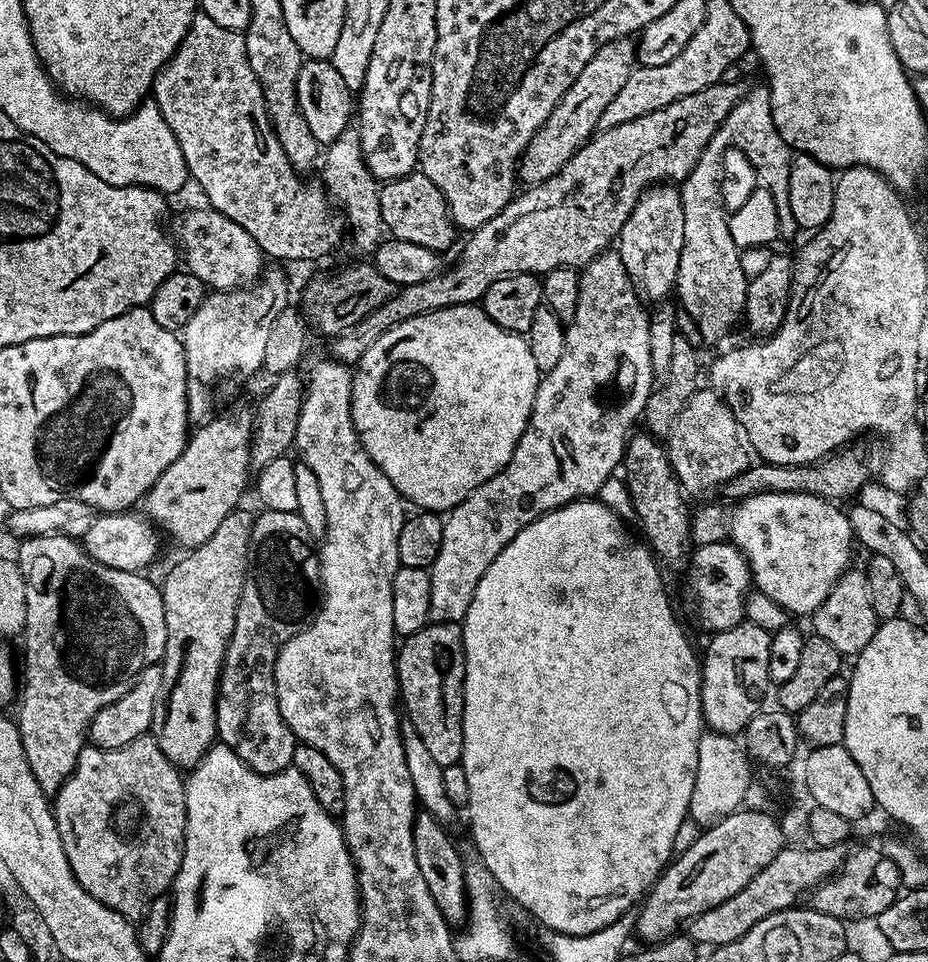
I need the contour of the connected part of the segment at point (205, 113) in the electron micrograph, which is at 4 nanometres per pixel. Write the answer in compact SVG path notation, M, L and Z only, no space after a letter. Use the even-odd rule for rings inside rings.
M197 11L178 50L156 76L150 96L156 101L162 118L166 118L166 126L174 130L178 146L182 146L182 158L186 158L189 177L204 191L208 199L205 201L215 212L238 222L238 226L258 242L265 257L320 260L339 246L341 217L334 211L327 191L319 183L303 184L300 181L303 179L286 158L268 121L266 98L254 70L250 70L246 42L241 33L226 30L226 26L218 26L218 22L206 18L204 12Z

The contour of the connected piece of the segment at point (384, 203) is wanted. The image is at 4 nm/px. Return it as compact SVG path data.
M419 170L397 180L389 180L380 188L380 222L391 239L418 242L418 246L426 246L441 254L447 253L447 248L458 235L442 190L438 190L438 186L434 186L434 182Z

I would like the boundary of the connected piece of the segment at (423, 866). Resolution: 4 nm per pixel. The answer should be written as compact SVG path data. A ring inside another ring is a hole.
M423 810L417 811L416 821L412 827L414 858L418 862L418 870L422 870L422 878L426 881L426 886L430 886L430 894L444 921L450 926L460 926L468 919L468 890L464 857L461 850L456 849L456 844L448 831L449 829L439 824L430 813Z

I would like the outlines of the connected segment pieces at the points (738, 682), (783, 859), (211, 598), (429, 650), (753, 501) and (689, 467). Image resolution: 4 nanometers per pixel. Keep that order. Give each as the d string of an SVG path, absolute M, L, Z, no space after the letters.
M747 622L734 626L730 630L722 630L711 637L700 665L700 715L703 723L711 731L723 735L739 737L745 726L762 711L760 704L764 700L764 691L770 688L768 667L770 666L770 642L772 633L762 630L762 626L754 626Z
M786 846L783 848L778 854L778 858L774 858L774 862L770 862L770 866L766 866L766 870L758 870L758 874L754 874L754 878L750 878L750 882L746 882L746 886L742 886L742 890L738 890L738 894L734 894L734 898L726 898L726 902L718 902L718 906L698 914L688 921L686 935L700 946L734 942L738 938L742 938L742 934L746 934L746 930L750 930L750 926L762 922L762 918L799 905L813 888L818 887L825 880L830 879L835 872L840 871L840 865L843 864L846 855L843 847L807 847Z
M244 506L226 514L212 537L206 538L202 546L183 553L184 557L165 574L164 584L160 588L166 614L166 650L162 661L162 690L158 694L158 702L154 702L154 722L150 735L158 742L158 750L162 750L174 767L181 770L195 768L218 740L216 691L220 685L224 655L236 625L236 611L248 569L248 543L252 537L253 519L253 513L248 513Z
M430 622L412 636L403 637L396 654L396 683L406 718L414 730L418 730L434 762L443 768L461 763L464 759L464 634L461 625Z
M763 492L748 496L735 505L732 512L731 543L744 555L752 571L755 591L774 598L778 606L785 608L793 617L815 612L830 594L838 578L849 571L854 549L852 527L847 511L839 512L831 500L823 500L809 492Z
M698 390L690 398L690 402L686 402L682 414L678 414L678 422L674 422L674 430L670 430L670 434L666 438L668 461L680 480L681 489L688 494L693 492L696 496L704 496L707 492L720 490L726 482L730 482L732 478L742 474L750 466L750 459L748 460L750 448L742 435L736 415L719 392L707 391Z

